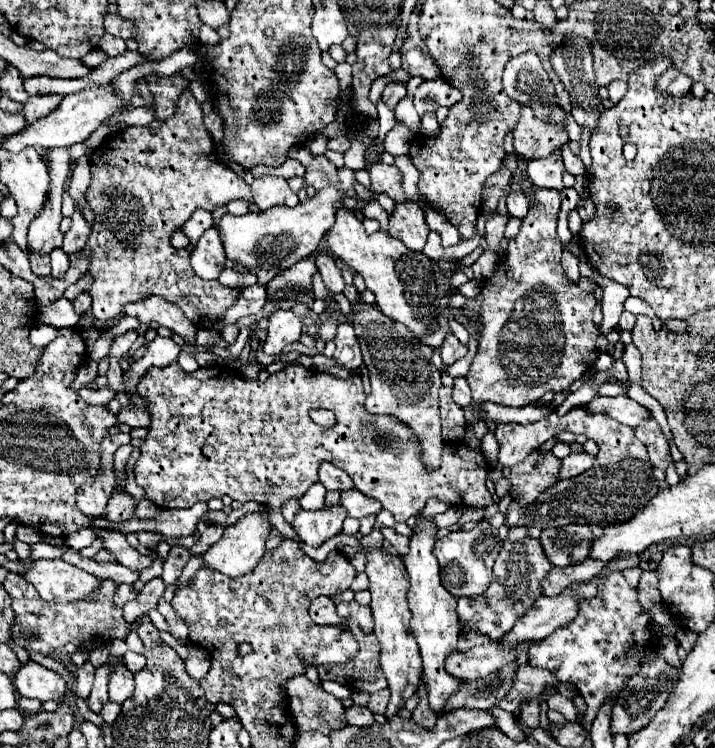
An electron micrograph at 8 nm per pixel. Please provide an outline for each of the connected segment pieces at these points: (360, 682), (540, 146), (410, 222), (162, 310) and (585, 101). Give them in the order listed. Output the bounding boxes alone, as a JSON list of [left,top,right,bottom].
[[317,630,387,694],[513,105,569,159],[389,202,429,250],[125,296,197,346],[551,38,605,132]]

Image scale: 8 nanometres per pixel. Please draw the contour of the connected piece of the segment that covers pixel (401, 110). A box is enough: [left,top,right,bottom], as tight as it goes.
[395,96,421,132]

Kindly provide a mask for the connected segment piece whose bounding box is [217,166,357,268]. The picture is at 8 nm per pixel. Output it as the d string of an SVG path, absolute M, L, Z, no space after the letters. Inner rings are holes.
M347 166L337 168L337 176L339 176L339 186L329 184L327 188L317 190L317 194L313 198L307 198L305 202L299 202L295 208L287 208L287 206L273 206L265 212L259 214L243 214L243 216L231 216L225 214L217 226L219 234L221 234L221 242L225 246L227 256L233 262L241 262L247 268L253 266L263 266L263 268L291 268L293 264L297 264L299 260L307 258L309 254L313 254L321 242L321 238L333 228L335 224L335 214L339 204L343 204L345 192L347 190L355 190L355 172Z

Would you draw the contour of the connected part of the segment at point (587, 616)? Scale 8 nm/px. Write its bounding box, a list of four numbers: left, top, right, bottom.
[529,572,653,730]

